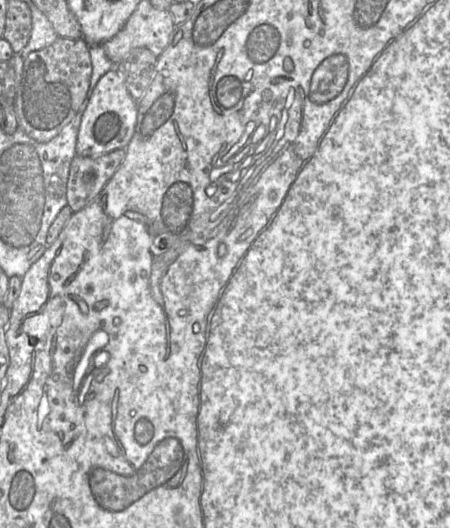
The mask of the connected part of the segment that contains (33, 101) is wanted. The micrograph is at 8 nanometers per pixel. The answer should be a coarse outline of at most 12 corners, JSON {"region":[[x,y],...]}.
{"region":[[83,38],[58,39],[24,59],[18,128],[45,143],[86,98]]}

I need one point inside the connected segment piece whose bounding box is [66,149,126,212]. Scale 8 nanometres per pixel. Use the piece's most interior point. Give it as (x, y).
(87, 177)

